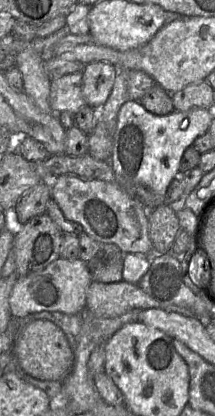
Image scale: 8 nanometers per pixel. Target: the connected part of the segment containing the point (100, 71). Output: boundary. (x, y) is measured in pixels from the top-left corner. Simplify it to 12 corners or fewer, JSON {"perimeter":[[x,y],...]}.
{"perimeter":[[107,62],[82,70],[86,105],[100,110],[119,70]]}

